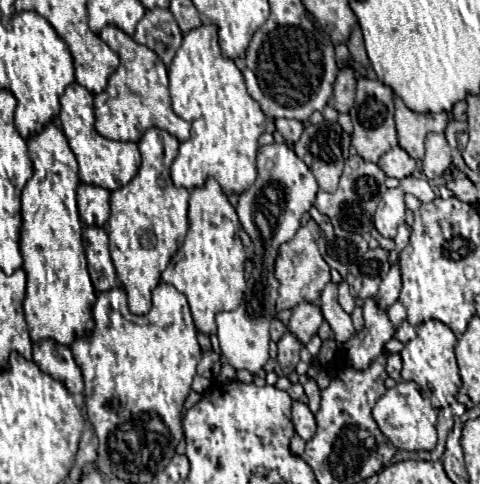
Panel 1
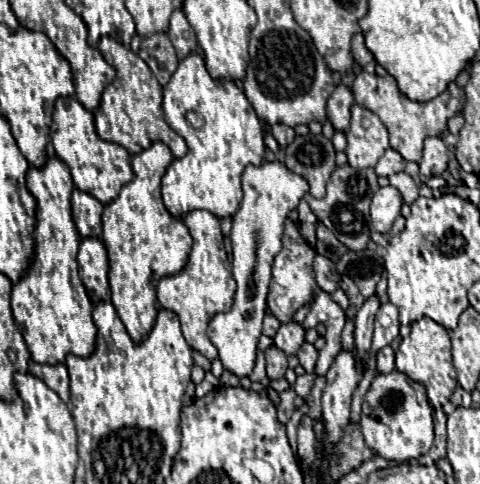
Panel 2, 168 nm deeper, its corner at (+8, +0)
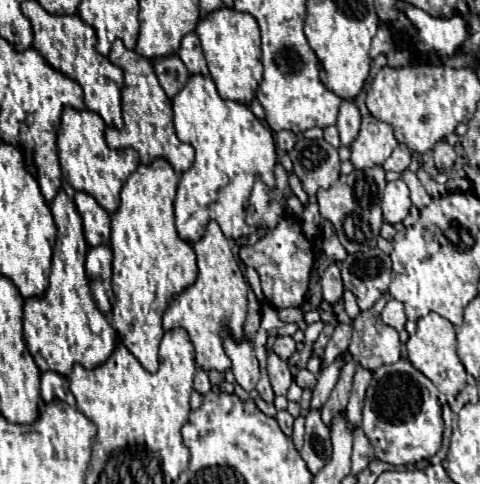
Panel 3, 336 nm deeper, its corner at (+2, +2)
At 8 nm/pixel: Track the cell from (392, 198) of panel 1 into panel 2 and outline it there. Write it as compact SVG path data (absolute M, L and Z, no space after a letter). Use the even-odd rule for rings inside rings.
M394 186L380 188L372 196L370 204L370 225L378 232L390 232L394 220L400 216L402 194Z

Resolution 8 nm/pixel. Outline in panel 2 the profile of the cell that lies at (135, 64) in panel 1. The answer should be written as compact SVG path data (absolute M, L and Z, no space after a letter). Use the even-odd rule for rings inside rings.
M104 36L98 44L104 60L116 68L114 82L104 90L100 110L96 112L96 132L106 142L116 142L124 146L130 154L138 154L152 146L152 142L164 142L174 158L182 158L188 148L186 142L166 124L162 112L162 86L152 76L146 62L136 56L130 48L122 46L118 40Z

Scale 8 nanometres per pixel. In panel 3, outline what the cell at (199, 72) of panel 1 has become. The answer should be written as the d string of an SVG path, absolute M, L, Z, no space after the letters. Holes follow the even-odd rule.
M192 74L186 86L172 98L176 136L194 146L194 164L182 172L178 194L174 200L174 220L178 234L194 242L204 234L208 220L216 220L226 238L242 240L256 228L244 222L248 198L256 176L274 190L276 146L272 132L252 114L252 110L236 100L220 98L210 76Z

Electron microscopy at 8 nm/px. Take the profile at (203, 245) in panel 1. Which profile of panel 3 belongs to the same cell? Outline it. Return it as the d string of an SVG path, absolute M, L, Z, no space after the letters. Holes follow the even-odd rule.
M214 220L206 224L204 236L196 240L192 248L196 250L198 256L198 278L192 286L182 290L178 296L170 298L168 308L164 312L164 330L178 328L178 326L184 328L194 344L196 364L204 370L224 372L230 368L230 358L222 348L220 330L222 324L228 324L232 334L236 338L242 338L244 322L246 322L246 306L248 306L248 298L246 298L248 286L234 260L228 238L222 234L220 226Z

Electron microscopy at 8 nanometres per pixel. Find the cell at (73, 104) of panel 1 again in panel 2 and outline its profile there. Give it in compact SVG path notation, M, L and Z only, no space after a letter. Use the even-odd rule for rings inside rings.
M76 98L56 100L56 108L50 124L50 136L56 156L68 166L72 174L74 186L82 192L88 192L102 204L110 204L112 200L116 200L120 188L134 178L130 154L120 144L106 142L96 134L92 112L88 112Z

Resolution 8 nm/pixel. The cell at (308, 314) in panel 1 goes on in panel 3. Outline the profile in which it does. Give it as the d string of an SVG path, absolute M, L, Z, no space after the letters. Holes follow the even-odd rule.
M276 336L276 342L274 342L272 350L274 350L280 358L288 360L288 358L296 352L296 342L294 342L292 336Z

